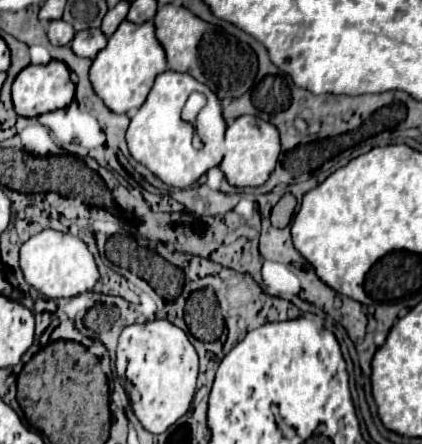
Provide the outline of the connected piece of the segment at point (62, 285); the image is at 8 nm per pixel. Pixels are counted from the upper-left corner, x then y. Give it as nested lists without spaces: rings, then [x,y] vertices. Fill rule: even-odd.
[[[42,230],[40,234],[32,236],[30,240],[26,240],[22,244],[20,268],[22,268],[24,280],[34,290],[38,290],[40,294],[44,294],[52,300],[72,298],[72,296],[90,292],[100,278],[94,256],[90,254],[88,246],[80,238],[76,238],[72,234],[56,232],[56,230]]]

